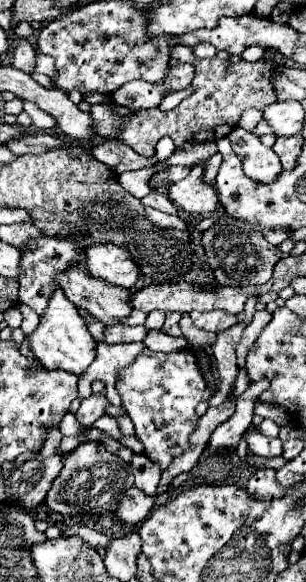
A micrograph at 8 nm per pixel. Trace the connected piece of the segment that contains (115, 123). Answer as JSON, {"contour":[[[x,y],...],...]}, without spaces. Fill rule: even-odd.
{"contour":[[[177,45],[171,49],[169,65],[175,67],[179,63],[191,63],[195,67],[193,93],[173,111],[163,113],[159,107],[131,111],[129,115],[119,115],[117,107],[111,103],[93,105],[91,115],[95,117],[95,129],[99,129],[99,137],[103,139],[119,139],[125,141],[133,151],[143,157],[153,157],[153,149],[161,137],[171,137],[175,147],[183,147],[185,143],[203,143],[203,141],[219,141],[227,137],[239,123],[245,109],[265,111],[271,103],[275,103],[275,87],[273,87],[273,71],[277,65],[273,61],[257,61],[257,63],[231,63],[213,59],[197,59],[193,55],[193,47]]]}

